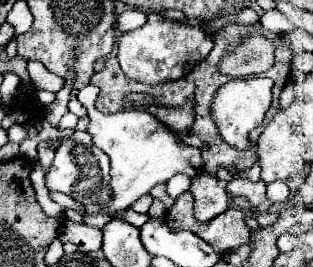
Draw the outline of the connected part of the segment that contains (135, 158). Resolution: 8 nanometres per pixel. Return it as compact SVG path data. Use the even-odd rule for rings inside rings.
M87 85L79 90L77 99L87 109L90 117L88 133L92 135L92 143L100 147L110 157L110 175L112 175L112 201L106 205L100 205L100 211L122 211L128 209L136 199L150 193L152 187L166 183L178 173L184 173L188 177L194 177L202 169L202 151L190 145L184 145L180 135L170 131L162 121L158 121L148 111L140 109L128 109L118 111L112 115L100 113L95 107L95 101L99 88Z

